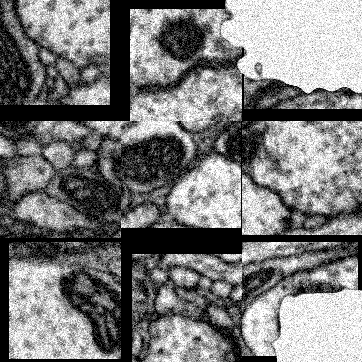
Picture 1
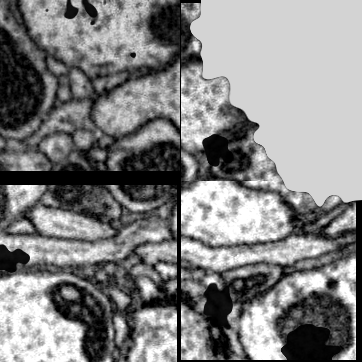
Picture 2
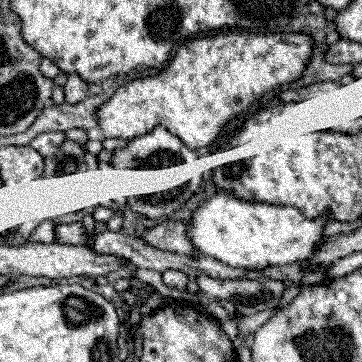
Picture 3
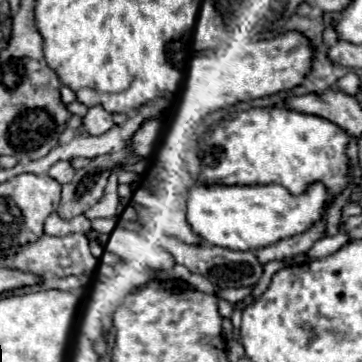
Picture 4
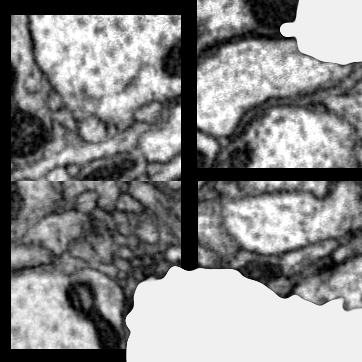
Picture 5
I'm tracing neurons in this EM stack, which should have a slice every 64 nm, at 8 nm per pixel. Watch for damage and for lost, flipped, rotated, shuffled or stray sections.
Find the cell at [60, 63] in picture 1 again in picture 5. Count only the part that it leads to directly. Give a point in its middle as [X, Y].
[93, 129]

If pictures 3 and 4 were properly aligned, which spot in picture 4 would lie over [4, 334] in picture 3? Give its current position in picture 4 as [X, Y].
[16, 333]

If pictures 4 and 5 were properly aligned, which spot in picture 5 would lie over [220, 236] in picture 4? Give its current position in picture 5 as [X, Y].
[249, 239]

